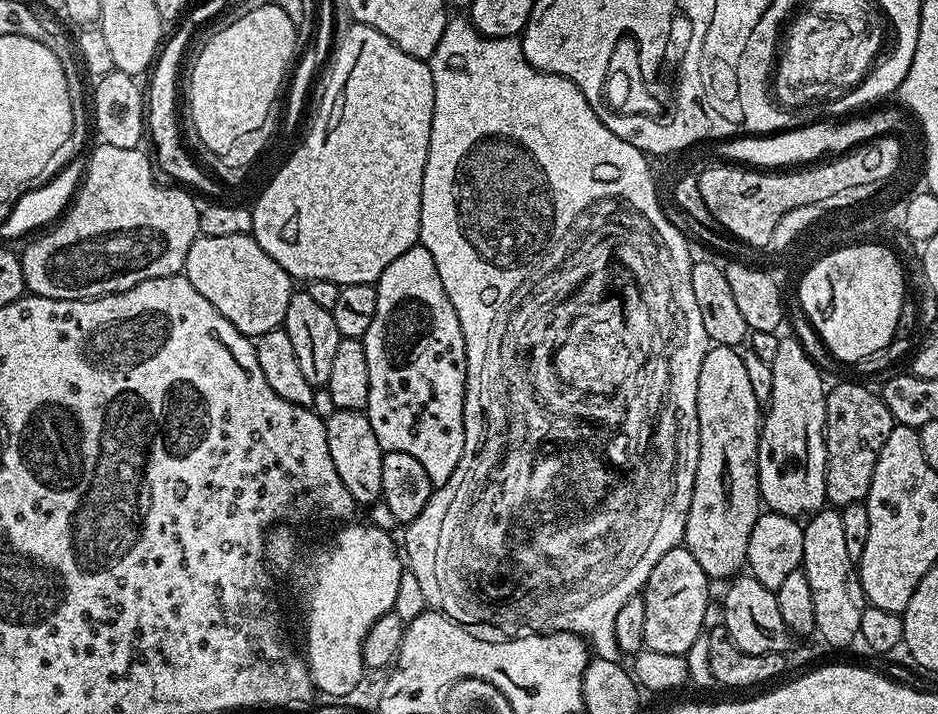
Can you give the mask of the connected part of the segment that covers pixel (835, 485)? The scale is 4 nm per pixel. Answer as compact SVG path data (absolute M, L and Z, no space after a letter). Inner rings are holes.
M836 384L826 392L826 500L842 509L848 504L867 501L874 466L882 450L882 442L890 438L894 419L881 397L860 384Z

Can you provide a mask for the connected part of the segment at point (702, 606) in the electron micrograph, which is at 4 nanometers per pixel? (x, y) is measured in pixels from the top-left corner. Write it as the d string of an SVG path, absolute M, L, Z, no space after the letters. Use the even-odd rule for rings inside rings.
M687 546L666 550L666 554L658 558L654 570L650 570L650 578L642 585L646 606L644 648L647 651L675 656L688 654L695 646L700 631L702 636L706 628L706 606L710 602L708 584L710 577L702 566L698 566L698 558L690 554Z

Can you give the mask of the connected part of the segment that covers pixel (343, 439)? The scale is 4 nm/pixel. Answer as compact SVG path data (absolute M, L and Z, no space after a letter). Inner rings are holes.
M337 408L329 413L324 421L326 446L330 446L330 458L334 458L334 470L338 470L338 478L342 478L346 490L350 490L357 505L372 504L375 500L377 503L382 497L382 462L385 451L378 446L378 438L374 438L374 426L370 426L364 412Z

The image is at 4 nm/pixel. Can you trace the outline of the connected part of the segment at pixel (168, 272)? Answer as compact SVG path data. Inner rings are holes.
M103 142L97 145L92 157L87 157L86 171L66 211L51 227L32 238L37 240L29 239L24 252L19 253L24 287L33 296L59 300L93 300L99 296L125 292L138 286L138 282L146 282L150 278L181 275L186 254L200 235L197 197L180 186L163 188L156 184L157 173L149 153L147 156L140 148L110 146Z

